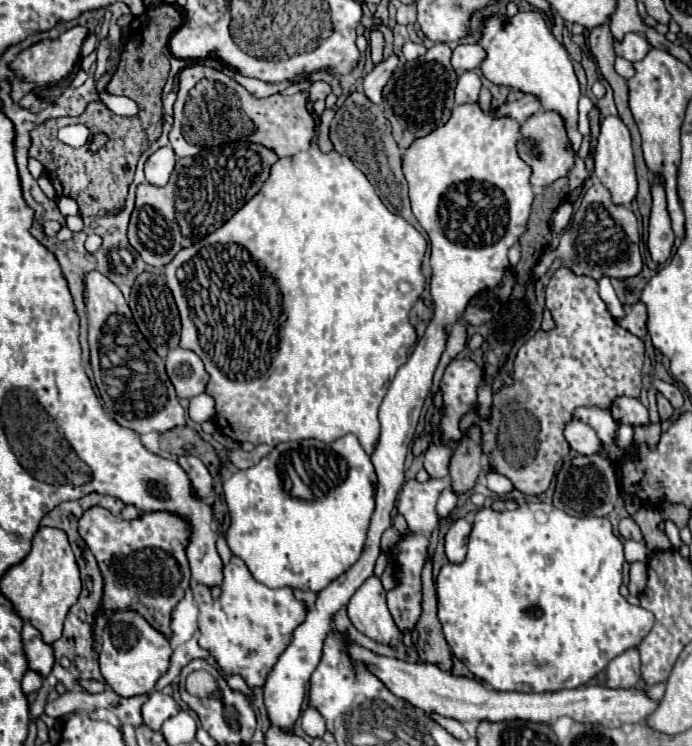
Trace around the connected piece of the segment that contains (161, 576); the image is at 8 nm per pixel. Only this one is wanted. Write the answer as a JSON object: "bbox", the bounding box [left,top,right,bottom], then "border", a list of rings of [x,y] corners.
{"bbox":[78,506,192,624],"border":[[[102,506],[88,508],[78,520],[78,534],[92,550],[102,580],[102,602],[96,618],[108,612],[134,610],[148,624],[168,624],[174,606],[184,598],[190,586],[190,568],[186,558],[188,538],[192,534],[186,518],[174,512],[142,512],[140,518],[124,520]]]}

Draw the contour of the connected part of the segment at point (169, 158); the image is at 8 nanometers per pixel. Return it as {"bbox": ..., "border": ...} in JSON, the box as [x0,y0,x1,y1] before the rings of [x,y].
{"bbox":[144,146,174,186],"border":[[[164,146],[160,150],[156,150],[154,154],[150,154],[150,158],[144,164],[144,174],[146,174],[146,182],[154,184],[154,186],[164,186],[174,170],[174,150],[170,146]]]}

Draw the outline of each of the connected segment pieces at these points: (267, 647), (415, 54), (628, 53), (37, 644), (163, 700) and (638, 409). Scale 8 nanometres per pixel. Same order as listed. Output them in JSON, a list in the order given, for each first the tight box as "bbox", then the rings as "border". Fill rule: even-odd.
[{"bbox":[192,556,306,688],"border":[[[232,556],[224,568],[222,594],[218,598],[212,598],[210,590],[200,584],[192,584],[192,592],[198,606],[200,646],[216,658],[226,676],[238,674],[252,688],[264,686],[276,660],[290,644],[292,632],[304,622],[306,604],[294,596],[292,588],[272,590],[256,582],[238,556]]]},{"bbox":[402,42,426,60],"border":[[[406,42],[406,44],[402,46],[402,54],[404,54],[404,58],[406,58],[406,60],[416,60],[416,58],[420,58],[420,56],[422,56],[424,52],[426,52],[424,44],[414,44],[414,42]]]},{"bbox":[614,34,650,62],"border":[[[626,34],[622,40],[614,40],[614,52],[616,56],[622,56],[630,62],[642,60],[650,50],[650,44],[638,36],[638,34]]]},{"bbox":[22,622,54,678],"border":[[[28,622],[22,628],[22,646],[24,646],[28,670],[34,670],[42,678],[46,678],[54,666],[54,652],[52,646],[44,646],[40,632]]]},{"bbox":[142,692,180,730],"border":[[[152,692],[150,698],[142,706],[142,720],[148,728],[160,730],[162,722],[170,716],[176,716],[180,712],[178,704],[174,702],[172,696],[164,696],[162,692]]]},{"bbox":[612,396,648,426],"border":[[[618,396],[612,402],[612,416],[616,418],[618,424],[632,424],[632,426],[640,426],[640,424],[648,424],[648,410],[642,406],[642,402],[638,398],[628,398],[628,396]]]}]

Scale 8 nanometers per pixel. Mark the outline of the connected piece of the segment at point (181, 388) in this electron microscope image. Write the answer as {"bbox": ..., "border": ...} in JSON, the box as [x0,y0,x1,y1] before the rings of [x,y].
{"bbox":[166,348,208,400],"border":[[[174,348],[168,352],[166,372],[176,388],[178,398],[186,398],[186,400],[202,394],[208,382],[208,374],[204,370],[202,360],[192,350],[184,350],[184,348]]]}

